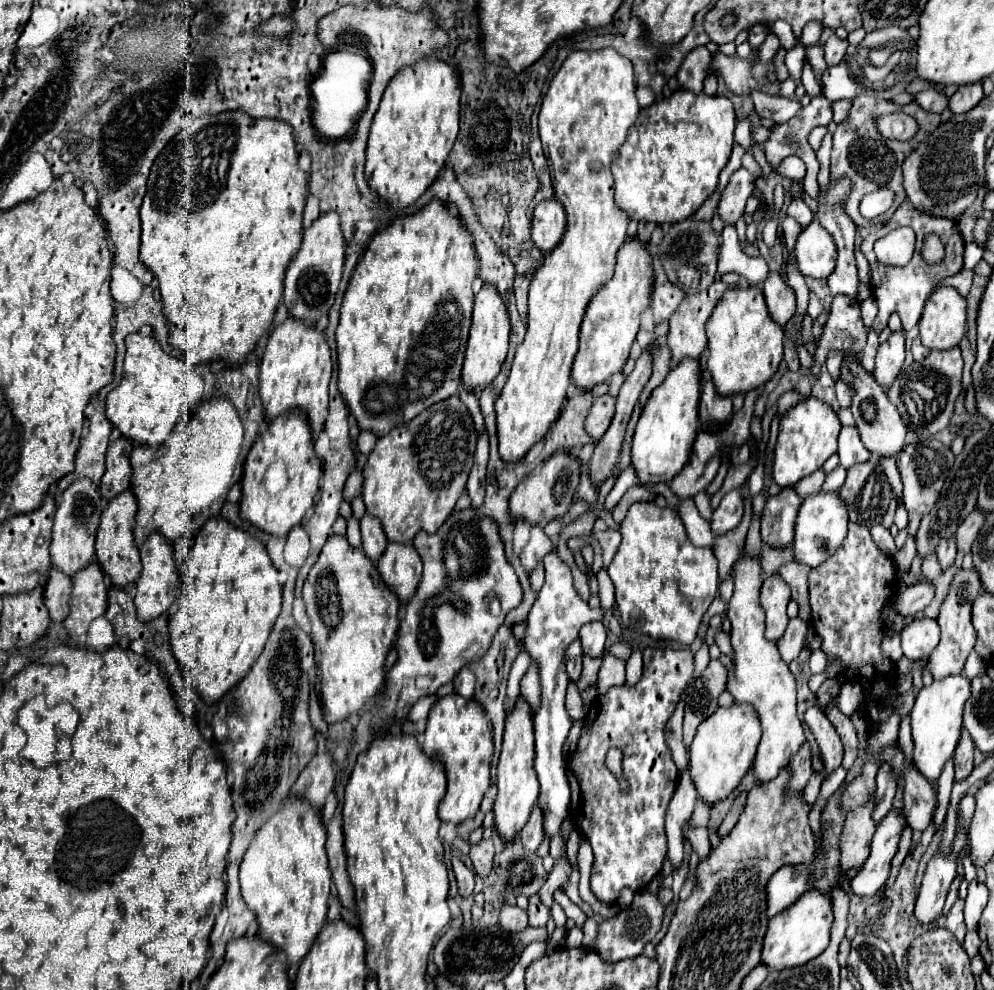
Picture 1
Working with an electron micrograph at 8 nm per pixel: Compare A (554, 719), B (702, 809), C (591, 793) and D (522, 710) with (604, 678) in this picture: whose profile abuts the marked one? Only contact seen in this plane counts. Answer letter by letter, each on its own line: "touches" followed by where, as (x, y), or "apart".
A: apart
B: apart
C: touches (612, 687)
D: apart

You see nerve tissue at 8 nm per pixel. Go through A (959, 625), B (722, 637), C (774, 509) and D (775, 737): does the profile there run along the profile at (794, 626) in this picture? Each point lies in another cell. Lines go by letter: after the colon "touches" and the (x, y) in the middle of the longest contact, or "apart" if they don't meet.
A: apart
B: apart
C: apart
D: touches (780, 653)

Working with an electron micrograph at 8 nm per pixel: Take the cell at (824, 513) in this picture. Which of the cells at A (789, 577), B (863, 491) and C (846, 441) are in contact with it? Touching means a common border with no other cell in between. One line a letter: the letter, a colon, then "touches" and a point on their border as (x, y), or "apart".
A: touches (802, 563)
B: touches (846, 505)
C: apart

